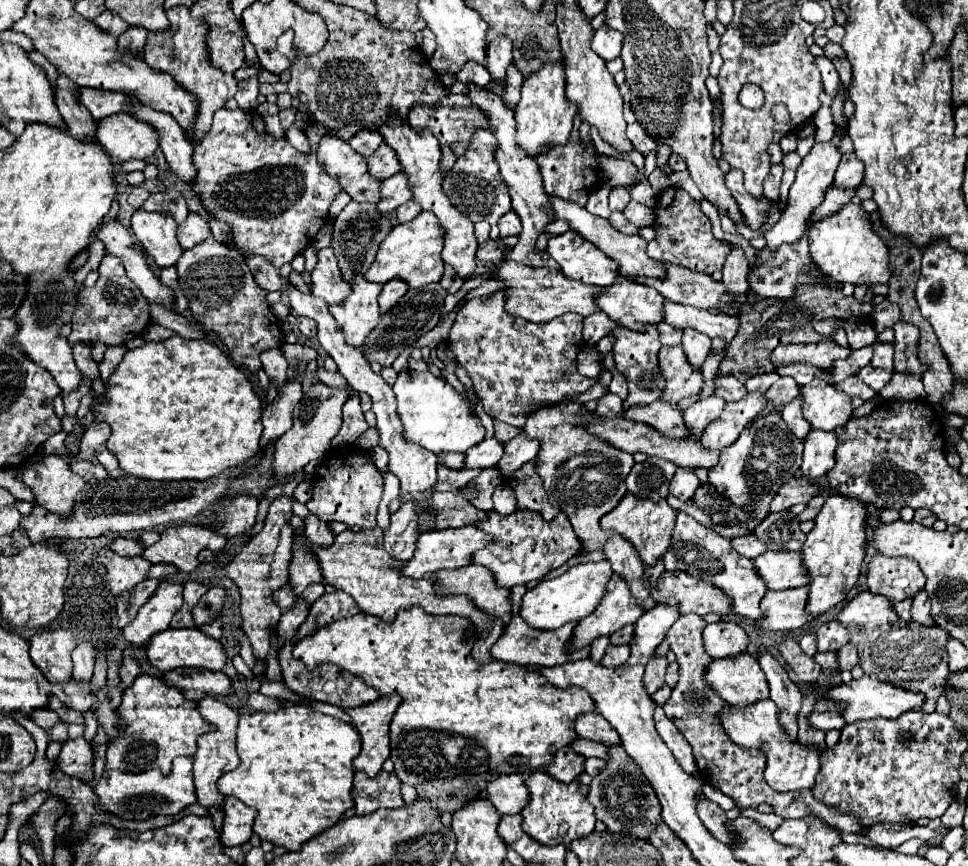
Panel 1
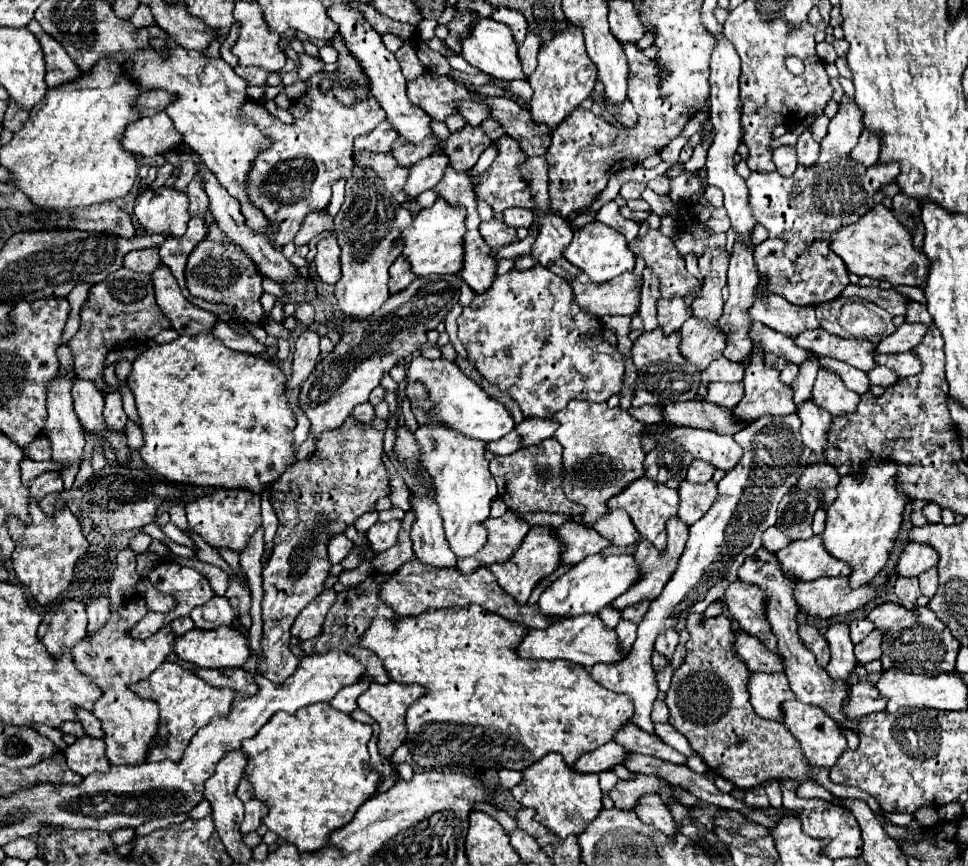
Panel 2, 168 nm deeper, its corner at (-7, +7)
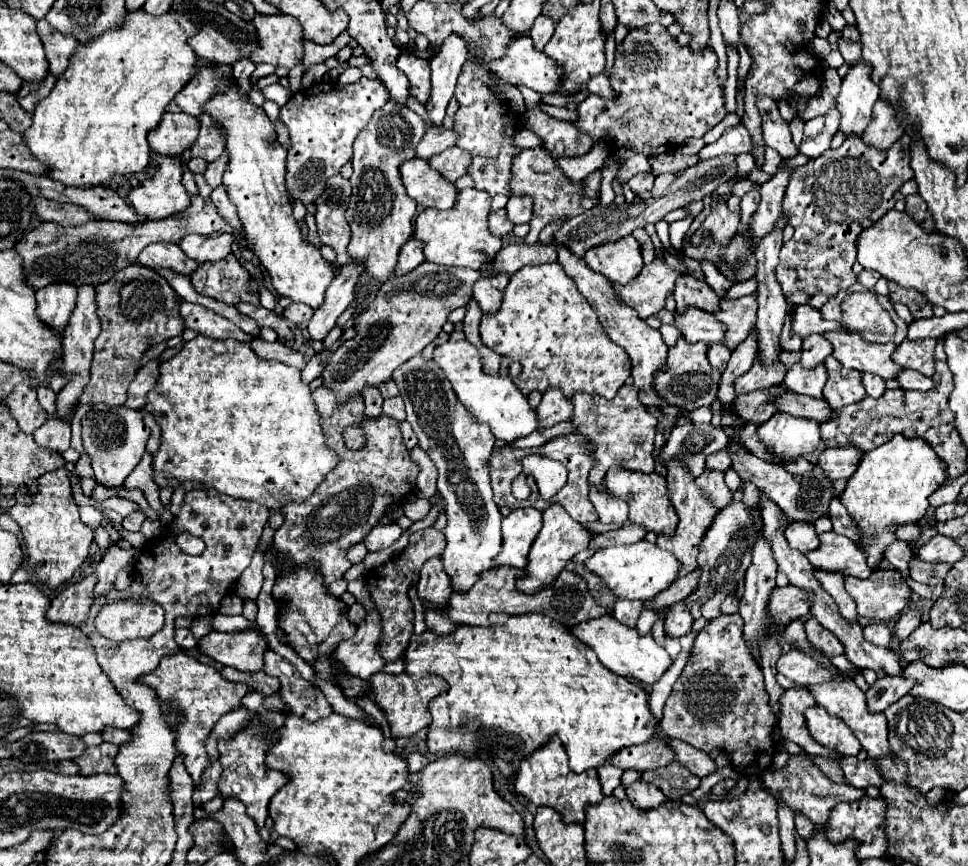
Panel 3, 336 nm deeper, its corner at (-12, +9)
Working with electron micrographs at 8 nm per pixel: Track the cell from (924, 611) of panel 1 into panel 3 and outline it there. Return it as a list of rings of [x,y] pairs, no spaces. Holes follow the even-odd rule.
[[[914,552],[912,564],[910,564],[910,576],[916,582],[928,584],[928,586],[936,586],[936,584],[944,582],[944,576],[946,576],[948,568],[950,568],[948,564],[924,564],[924,562],[916,560],[916,552]]]

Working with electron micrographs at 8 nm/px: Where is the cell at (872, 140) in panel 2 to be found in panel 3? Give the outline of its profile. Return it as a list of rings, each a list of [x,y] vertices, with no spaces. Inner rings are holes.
[[[878,100],[874,104],[872,122],[868,124],[864,132],[864,144],[876,146],[880,150],[888,150],[900,136],[904,134],[904,128],[896,120],[896,112],[892,106],[888,106],[884,100]]]

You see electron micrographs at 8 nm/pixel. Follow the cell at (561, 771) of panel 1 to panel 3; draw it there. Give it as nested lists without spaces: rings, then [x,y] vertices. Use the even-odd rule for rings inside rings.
[[[648,740],[638,746],[628,746],[624,750],[618,750],[608,758],[606,764],[618,766],[622,770],[654,770],[660,766],[670,764],[674,758],[674,752],[664,744],[664,740]]]

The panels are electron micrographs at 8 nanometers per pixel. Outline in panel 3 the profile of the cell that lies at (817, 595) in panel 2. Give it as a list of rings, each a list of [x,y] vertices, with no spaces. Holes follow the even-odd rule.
[[[874,570],[870,578],[844,578],[848,594],[858,606],[858,616],[874,620],[894,618],[910,600],[910,588],[896,570]]]

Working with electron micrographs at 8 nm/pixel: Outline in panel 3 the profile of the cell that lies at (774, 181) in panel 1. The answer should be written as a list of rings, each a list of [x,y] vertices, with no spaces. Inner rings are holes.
[[[758,98],[758,110],[762,114],[762,130],[766,146],[774,148],[782,158],[798,156],[798,148],[792,142],[788,124],[778,114],[776,102],[770,98]]]

